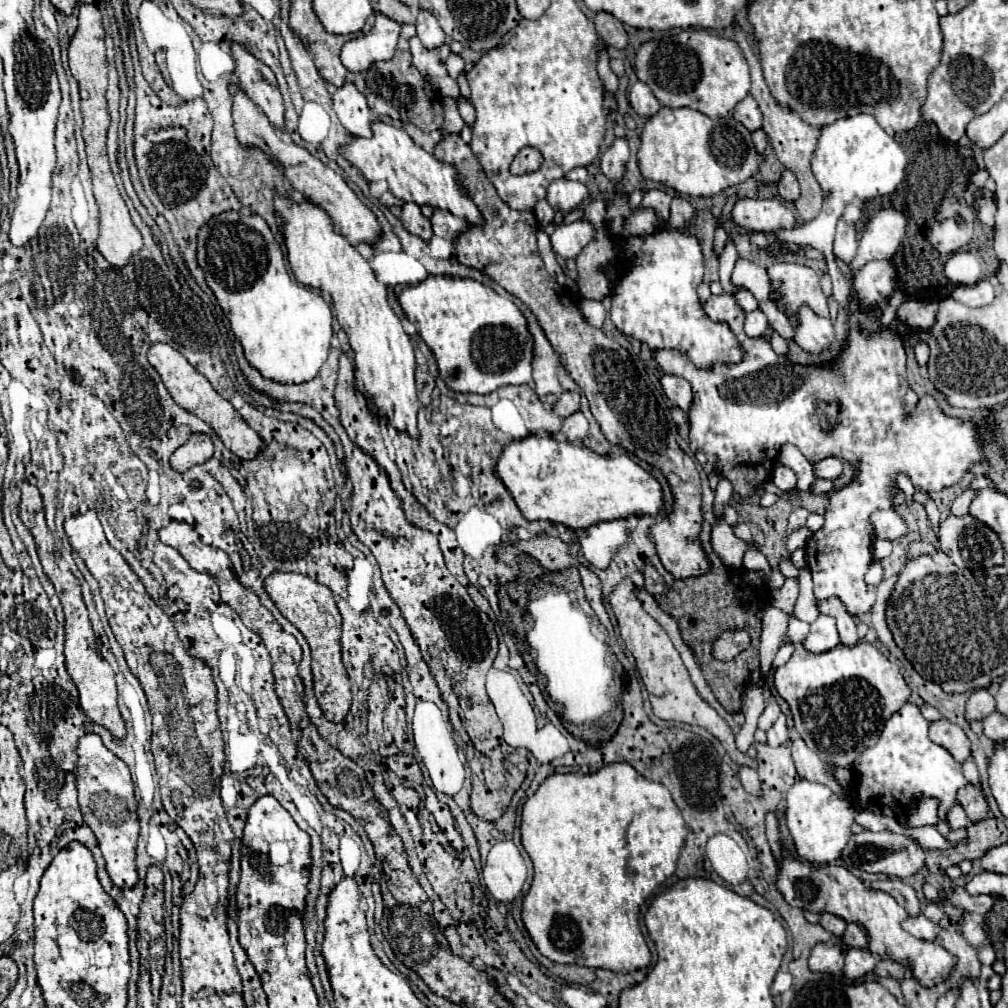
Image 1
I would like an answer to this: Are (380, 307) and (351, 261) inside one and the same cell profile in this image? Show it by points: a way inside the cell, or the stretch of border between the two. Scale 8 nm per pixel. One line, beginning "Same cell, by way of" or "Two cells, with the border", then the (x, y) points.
Same cell, by way of (367, 286)

